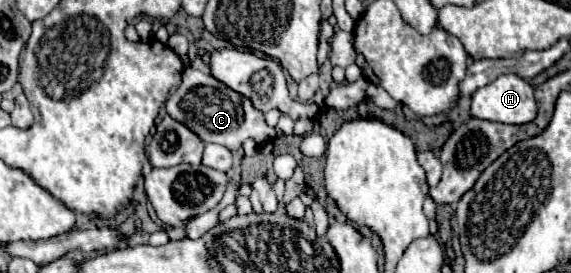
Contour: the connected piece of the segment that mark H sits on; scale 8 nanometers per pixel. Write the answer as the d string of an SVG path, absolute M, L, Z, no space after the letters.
M503 73L473 93L471 113L497 123L529 123L537 115L533 87L515 73Z

